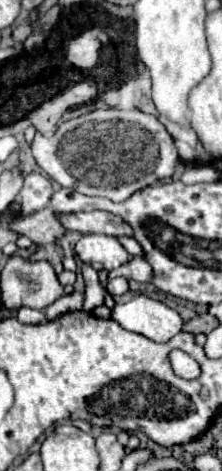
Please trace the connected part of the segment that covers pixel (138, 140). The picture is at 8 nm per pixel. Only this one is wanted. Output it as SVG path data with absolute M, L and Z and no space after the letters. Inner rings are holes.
M94 109L62 123L52 137L36 135L32 143L36 163L62 187L112 201L128 199L142 187L168 179L178 163L178 153L164 125L142 111Z

